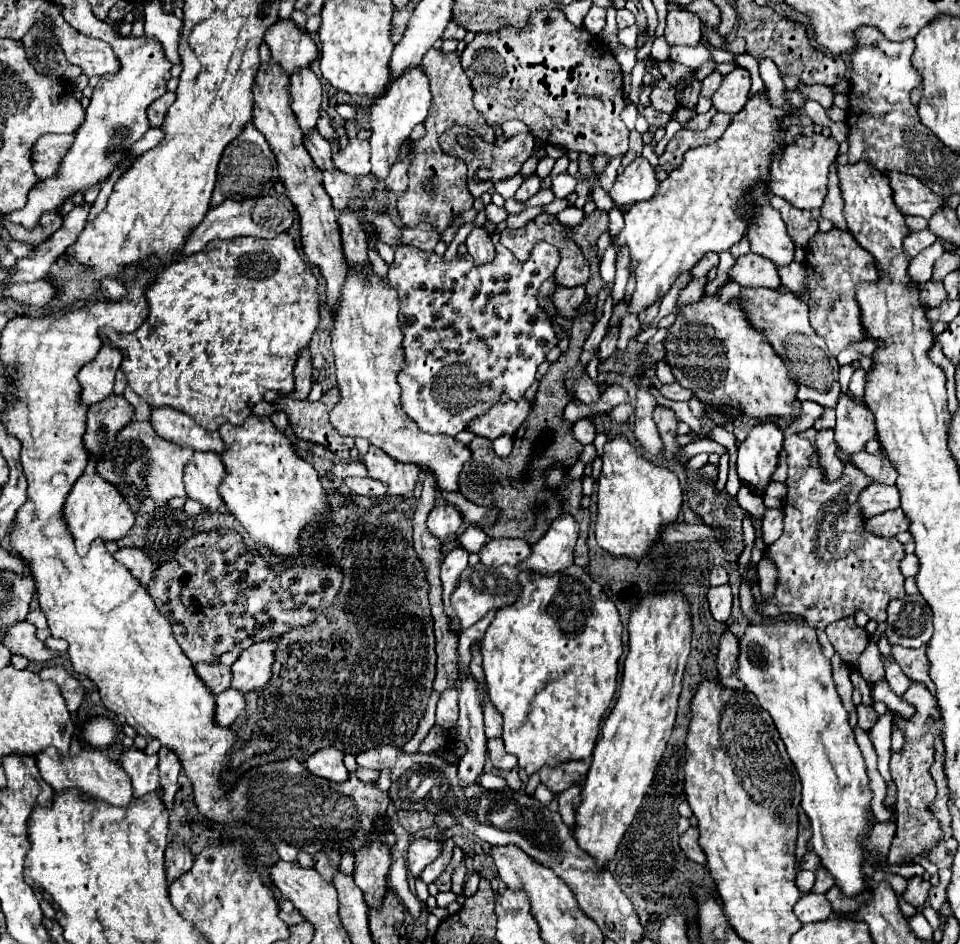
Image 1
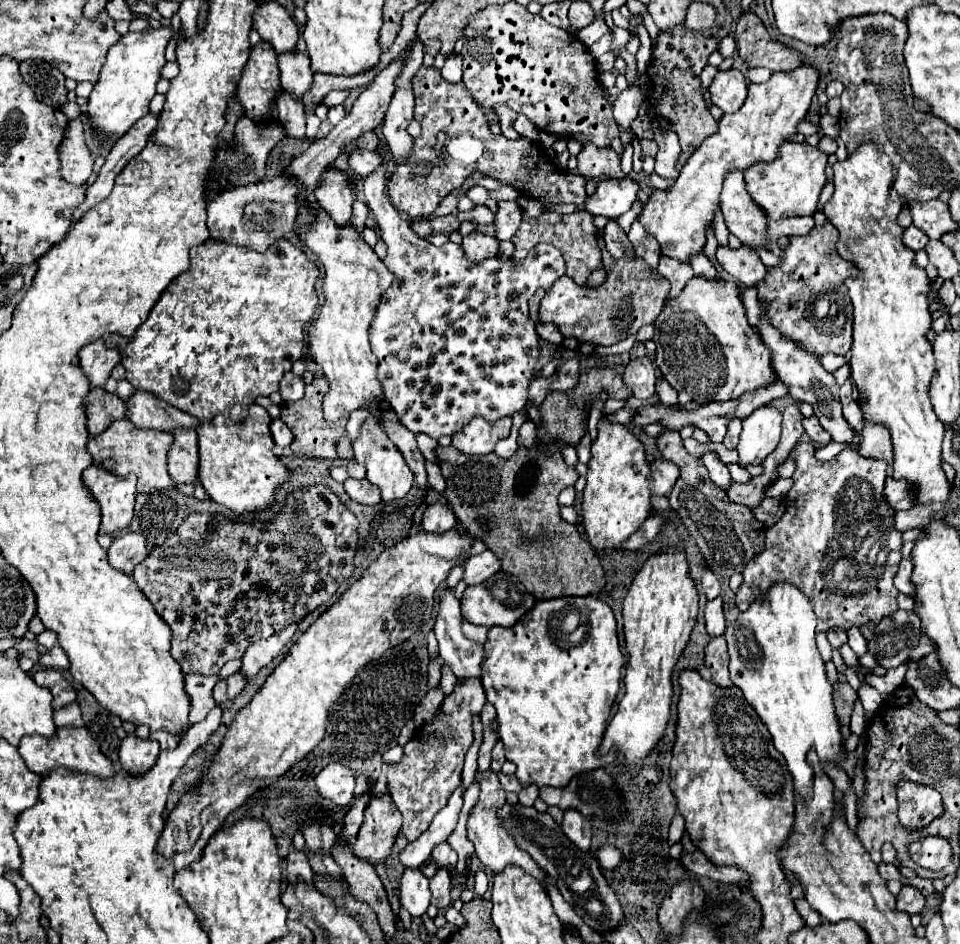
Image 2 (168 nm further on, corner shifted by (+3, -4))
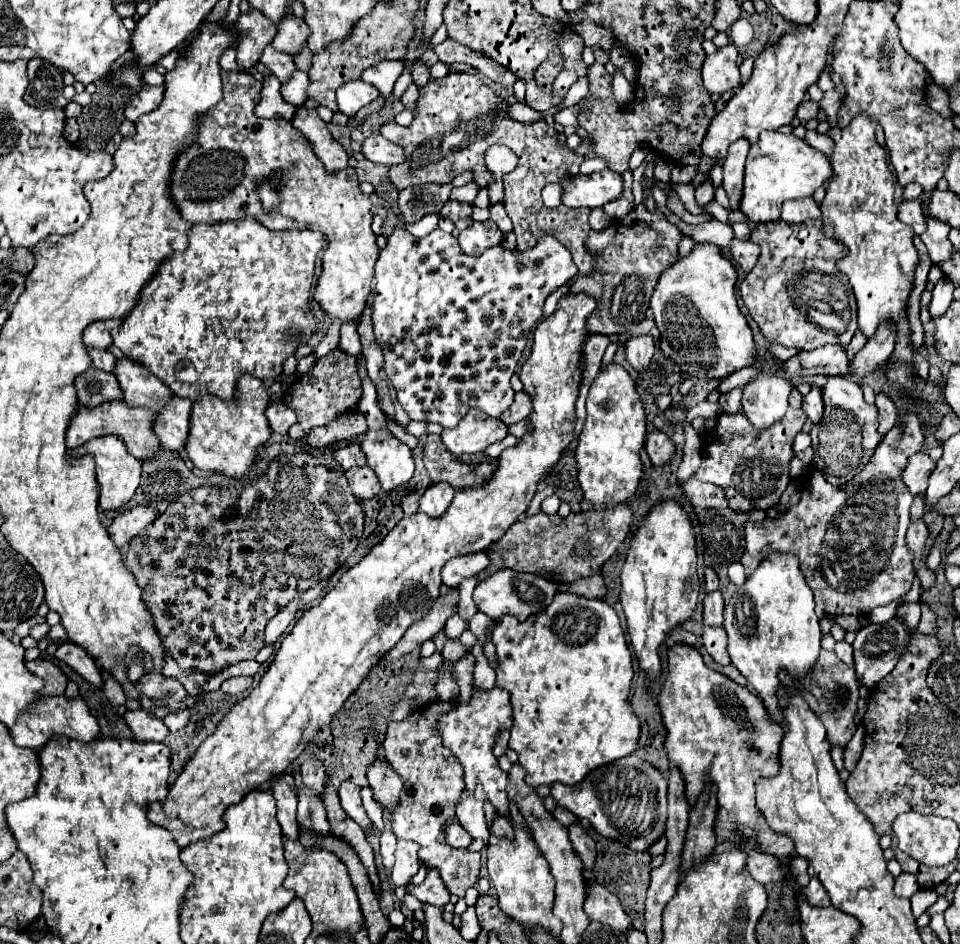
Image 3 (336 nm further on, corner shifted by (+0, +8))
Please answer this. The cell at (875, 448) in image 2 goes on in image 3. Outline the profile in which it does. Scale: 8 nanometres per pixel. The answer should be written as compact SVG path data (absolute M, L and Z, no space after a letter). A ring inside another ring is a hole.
M883 392L877 394L877 402L875 404L879 408L879 434L885 434L899 420L899 410L897 410L895 402Z

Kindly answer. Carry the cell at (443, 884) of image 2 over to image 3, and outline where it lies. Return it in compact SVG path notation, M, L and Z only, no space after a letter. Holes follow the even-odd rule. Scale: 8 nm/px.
M433 870L427 872L427 878L421 884L415 884L415 886L409 884L407 894L415 896L417 900L421 900L425 904L437 906L437 908L443 908L449 902L449 892L445 892L445 886L441 884L441 878Z

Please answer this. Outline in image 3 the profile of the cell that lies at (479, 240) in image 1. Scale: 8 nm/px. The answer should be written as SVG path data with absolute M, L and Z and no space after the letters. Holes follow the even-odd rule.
M493 220L485 222L471 222L461 234L459 234L459 246L469 256L481 256L487 248L499 246L503 240L501 230L493 224Z

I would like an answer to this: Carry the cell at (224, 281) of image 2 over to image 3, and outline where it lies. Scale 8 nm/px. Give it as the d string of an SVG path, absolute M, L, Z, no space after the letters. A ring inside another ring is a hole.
M251 218L195 224L187 236L187 250L173 252L161 262L155 276L143 286L139 302L127 314L125 322L111 332L113 344L125 356L149 368L175 396L189 398L191 402L203 394L231 400L241 374L249 372L261 380L277 378L283 372L283 362L313 336L317 324L309 300L315 258L325 238L321 232L309 228L275 232Z

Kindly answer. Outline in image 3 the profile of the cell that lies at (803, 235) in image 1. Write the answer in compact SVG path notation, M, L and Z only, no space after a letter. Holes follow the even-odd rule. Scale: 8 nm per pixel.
M793 198L785 200L781 218L785 222L805 222L809 218L819 218L821 210L813 198Z

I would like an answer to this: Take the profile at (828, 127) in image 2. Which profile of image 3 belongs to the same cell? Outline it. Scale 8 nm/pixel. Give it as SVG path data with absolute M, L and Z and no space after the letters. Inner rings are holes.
M803 100L799 106L797 106L797 118L801 120L801 122L809 122L809 120L813 120L815 116L817 116L817 112L819 112L819 104L817 102L813 102L813 100Z

